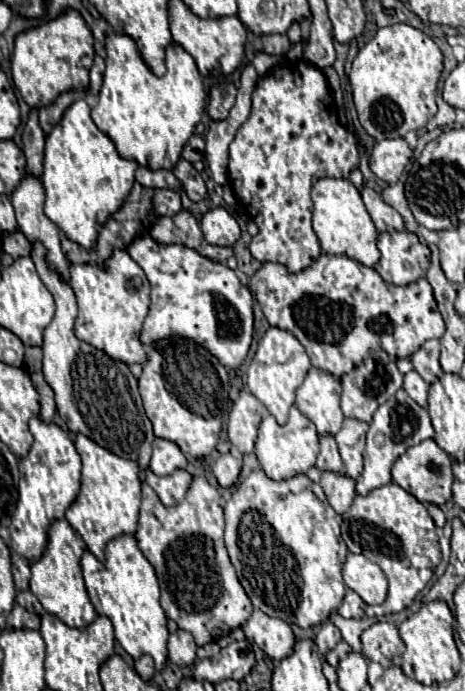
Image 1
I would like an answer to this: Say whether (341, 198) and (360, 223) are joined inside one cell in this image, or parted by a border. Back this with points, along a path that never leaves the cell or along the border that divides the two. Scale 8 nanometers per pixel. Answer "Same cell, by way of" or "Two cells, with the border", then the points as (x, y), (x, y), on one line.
Same cell, by way of (353, 220)

